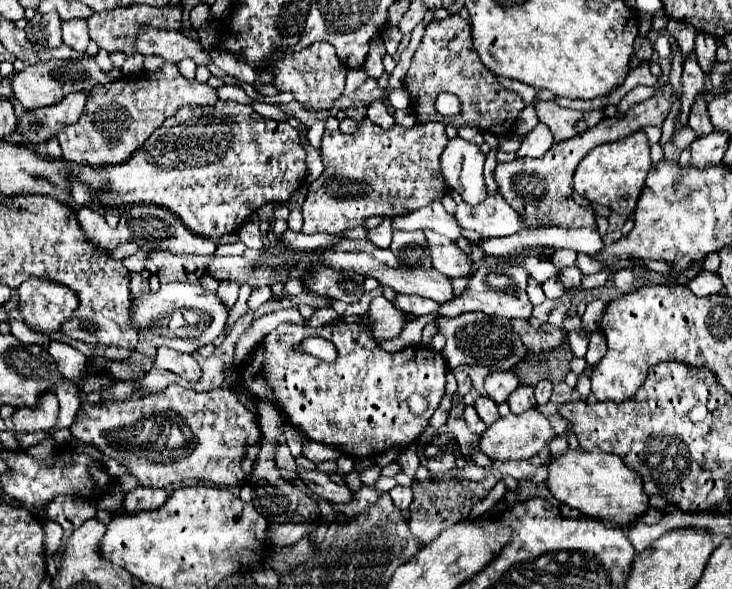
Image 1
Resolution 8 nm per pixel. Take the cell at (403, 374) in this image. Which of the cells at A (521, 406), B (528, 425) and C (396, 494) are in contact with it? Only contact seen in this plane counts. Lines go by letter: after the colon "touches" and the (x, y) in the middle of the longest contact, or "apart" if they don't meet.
A: apart
B: apart
C: apart

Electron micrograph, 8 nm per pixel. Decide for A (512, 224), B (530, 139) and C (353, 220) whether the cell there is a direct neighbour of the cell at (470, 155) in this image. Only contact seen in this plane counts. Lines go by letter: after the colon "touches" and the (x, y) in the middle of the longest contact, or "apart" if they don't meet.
A: touches (477, 204)
B: apart
C: touches (440, 165)

